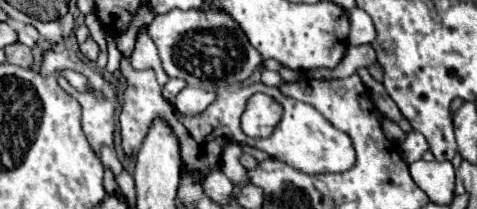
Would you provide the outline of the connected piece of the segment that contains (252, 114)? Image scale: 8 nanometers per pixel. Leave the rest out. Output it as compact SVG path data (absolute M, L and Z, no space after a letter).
M252 95L242 115L242 131L250 137L266 137L282 117L282 107L268 95Z

